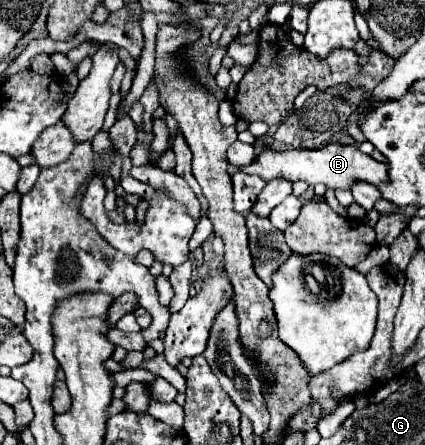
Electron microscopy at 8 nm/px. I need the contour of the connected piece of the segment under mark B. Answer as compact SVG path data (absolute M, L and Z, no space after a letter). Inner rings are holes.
M326 144L318 150L272 150L272 148L264 148L250 164L240 168L244 174L256 174L260 176L264 182L270 182L274 178L284 178L290 182L296 180L304 180L310 186L314 184L324 184L328 188L334 190L350 190L352 184L356 182L368 182L368 184L382 184L388 182L388 164L374 160L372 156L364 154L356 144Z

